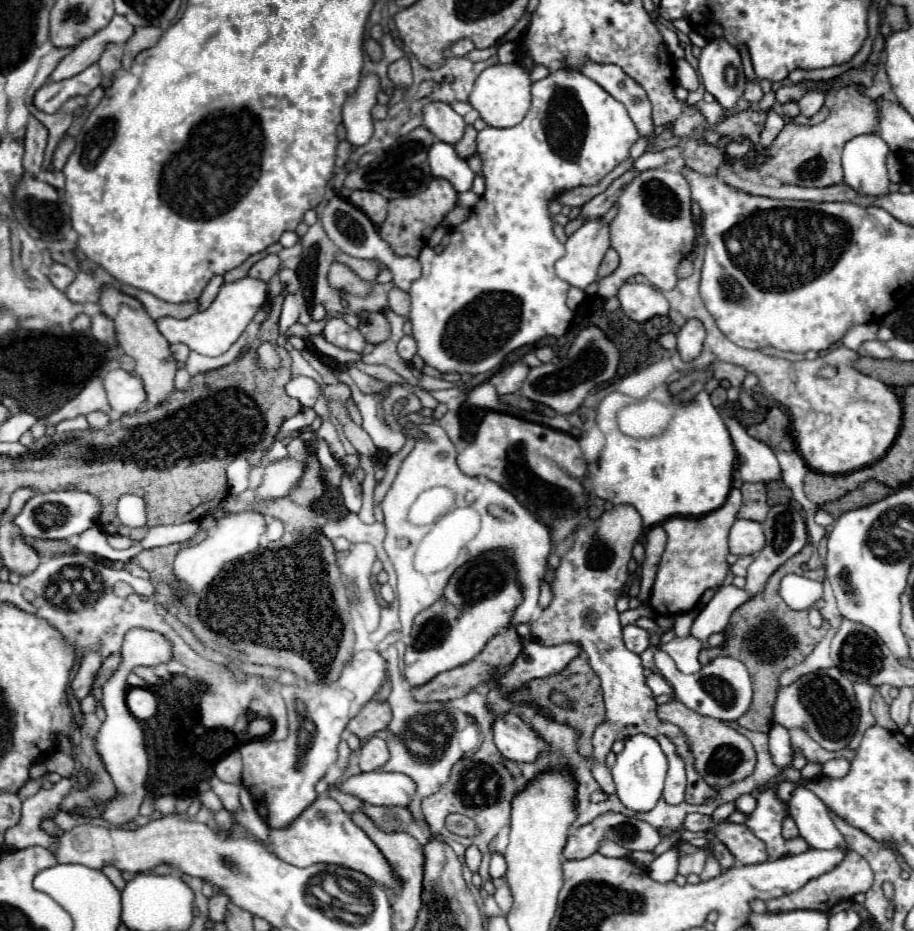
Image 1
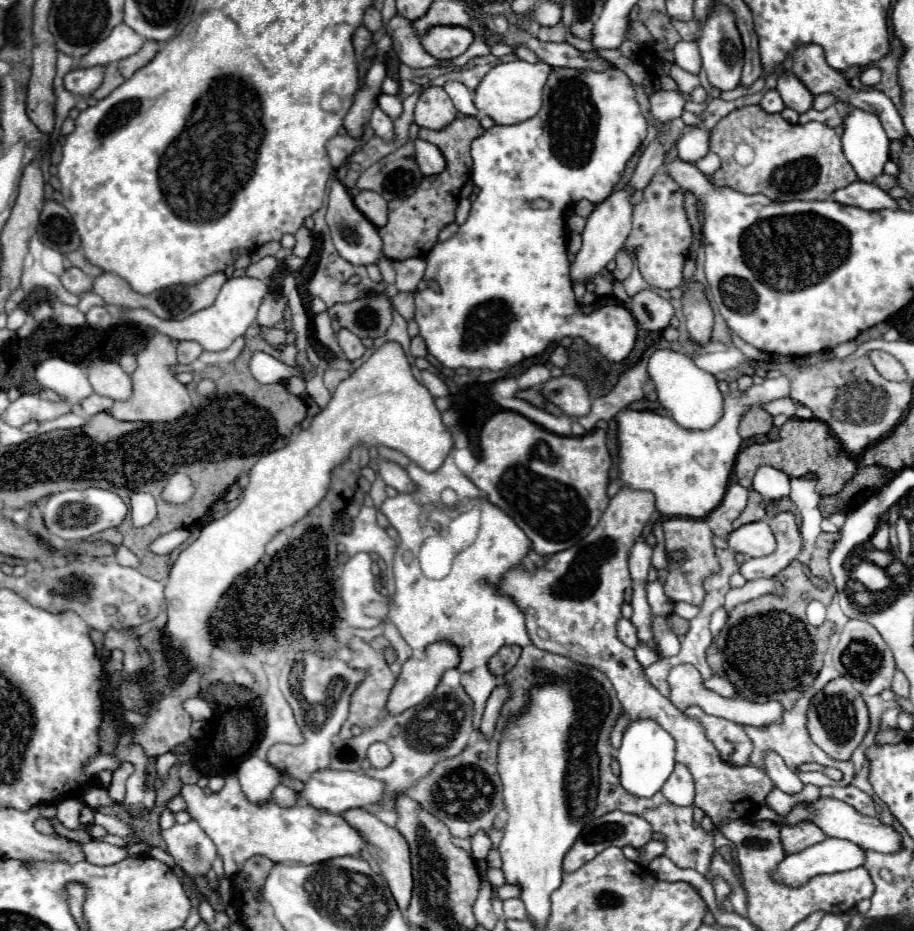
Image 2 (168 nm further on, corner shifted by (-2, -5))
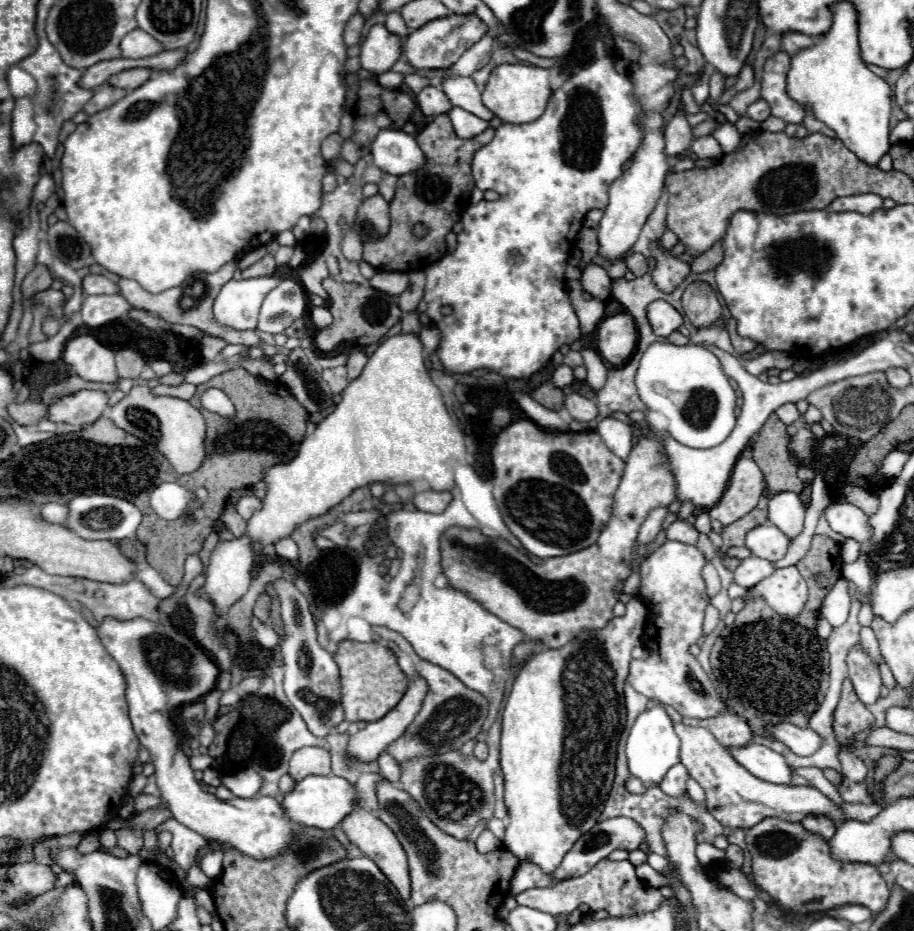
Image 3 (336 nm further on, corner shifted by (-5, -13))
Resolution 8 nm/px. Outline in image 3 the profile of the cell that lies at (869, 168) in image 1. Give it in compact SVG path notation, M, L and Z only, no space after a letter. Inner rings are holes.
M834 4L834 24L818 38L818 42L792 58L788 72L788 94L812 108L814 116L828 124L836 136L868 166L878 166L890 150L888 118L890 118L890 86L872 74L860 58L858 24L852 4Z

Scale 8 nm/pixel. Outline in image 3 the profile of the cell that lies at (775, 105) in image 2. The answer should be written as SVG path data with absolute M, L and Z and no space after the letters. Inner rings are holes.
M758 100L758 102L754 102L754 104L746 110L746 116L750 116L750 118L756 120L756 122L764 122L770 114L772 114L772 112L770 112L770 106L768 106L766 100Z

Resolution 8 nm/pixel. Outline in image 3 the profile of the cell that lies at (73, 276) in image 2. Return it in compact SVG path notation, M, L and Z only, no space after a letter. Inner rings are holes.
M88 274L82 280L82 290L86 296L90 296L90 294L116 294L118 292L114 282L110 282L104 276L96 276L96 274Z

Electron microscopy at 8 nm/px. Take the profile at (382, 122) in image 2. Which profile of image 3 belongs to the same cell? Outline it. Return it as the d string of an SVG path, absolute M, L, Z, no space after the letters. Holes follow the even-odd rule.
M380 130L370 146L370 154L378 168L394 176L412 174L426 166L426 154L416 138L402 130Z

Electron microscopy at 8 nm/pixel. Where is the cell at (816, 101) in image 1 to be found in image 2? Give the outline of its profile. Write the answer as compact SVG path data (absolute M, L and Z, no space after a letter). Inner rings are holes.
M783 72L783 74L777 78L775 90L781 94L785 106L797 110L799 114L807 112L807 110L813 106L813 94L811 94L811 92L797 80L797 76L791 74L791 72Z

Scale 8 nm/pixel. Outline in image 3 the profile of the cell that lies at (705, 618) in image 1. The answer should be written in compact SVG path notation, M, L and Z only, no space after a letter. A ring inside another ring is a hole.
M788 566L776 570L772 576L764 578L752 590L748 590L746 602L754 598L764 598L774 612L782 616L796 616L802 612L806 596L808 590L804 578L796 570L796 566Z

